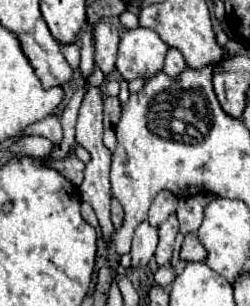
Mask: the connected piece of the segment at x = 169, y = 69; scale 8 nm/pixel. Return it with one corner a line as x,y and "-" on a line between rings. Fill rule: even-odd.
169,48
167,58
165,58
165,70
163,70
163,72
165,72
167,76
171,76
171,78
177,78
185,68
187,68
187,64
185,64
181,52
175,50
175,48

